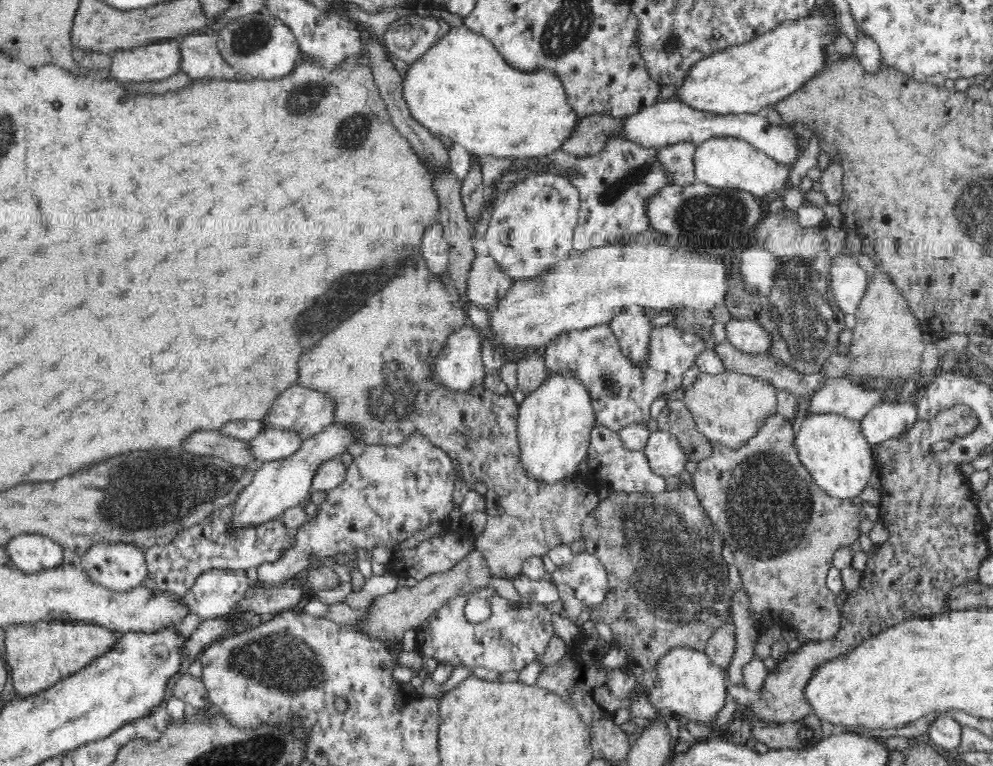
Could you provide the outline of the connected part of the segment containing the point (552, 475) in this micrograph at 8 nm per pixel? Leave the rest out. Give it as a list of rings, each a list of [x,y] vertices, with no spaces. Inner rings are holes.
[[[570,370],[548,372],[542,384],[520,403],[518,439],[526,471],[542,482],[555,483],[578,468],[588,456],[590,436],[597,420],[586,385]]]

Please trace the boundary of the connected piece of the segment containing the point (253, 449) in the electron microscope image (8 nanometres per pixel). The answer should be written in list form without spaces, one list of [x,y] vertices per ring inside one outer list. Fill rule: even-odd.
[[[265,426],[258,436],[255,436],[252,440],[245,441],[248,452],[251,454],[251,460],[254,462],[251,468],[258,469],[258,466],[264,464],[264,462],[280,460],[292,456],[292,454],[301,447],[301,442],[301,438],[290,430],[280,430]]]

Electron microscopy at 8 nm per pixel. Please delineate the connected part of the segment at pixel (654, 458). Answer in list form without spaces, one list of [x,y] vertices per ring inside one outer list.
[[[660,429],[649,432],[642,452],[646,455],[651,471],[664,478],[680,476],[688,462],[678,439],[673,434]]]

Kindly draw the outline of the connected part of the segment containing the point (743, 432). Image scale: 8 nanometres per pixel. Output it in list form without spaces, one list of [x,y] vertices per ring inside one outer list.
[[[730,370],[718,374],[700,372],[697,381],[683,387],[684,398],[682,398],[682,401],[692,415],[696,430],[717,448],[724,446],[730,449],[737,449],[742,446],[751,436],[758,432],[758,428],[763,423],[763,418],[768,413],[776,411],[777,389],[760,378],[748,374]]]

